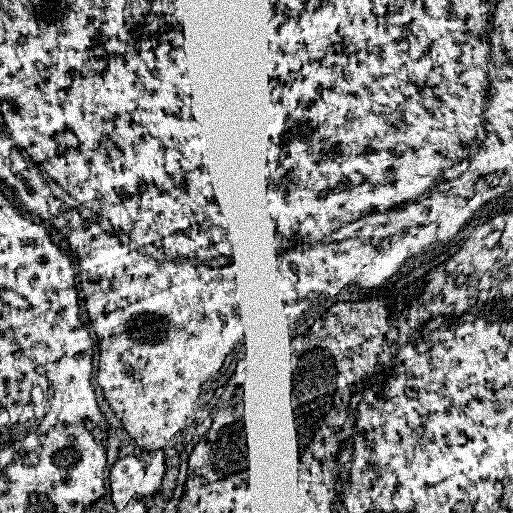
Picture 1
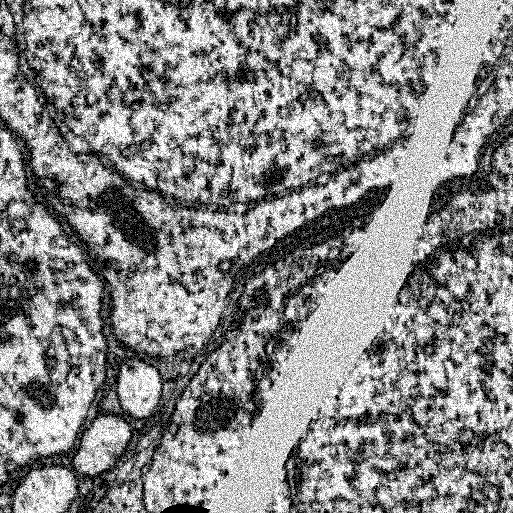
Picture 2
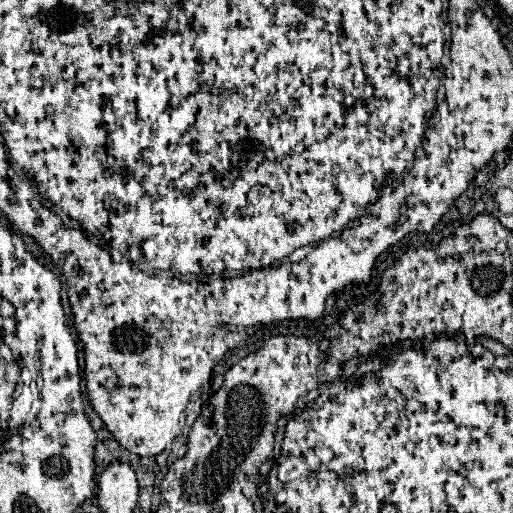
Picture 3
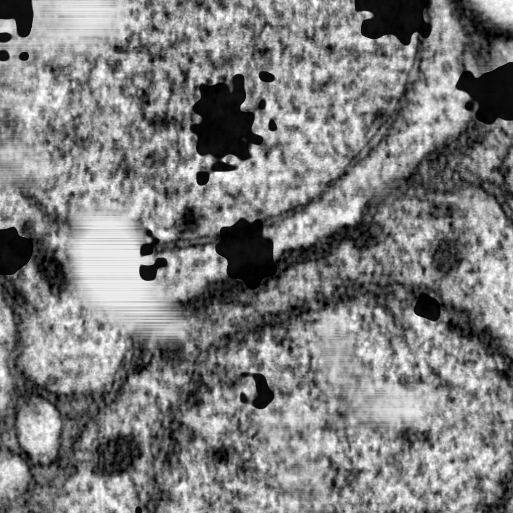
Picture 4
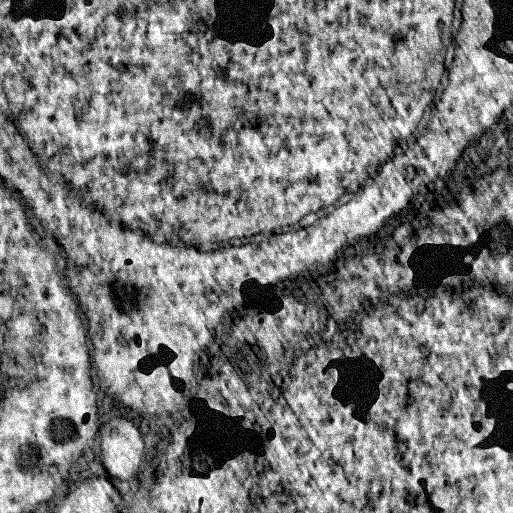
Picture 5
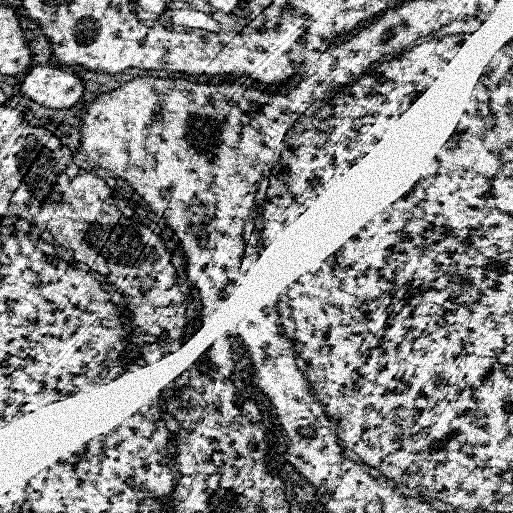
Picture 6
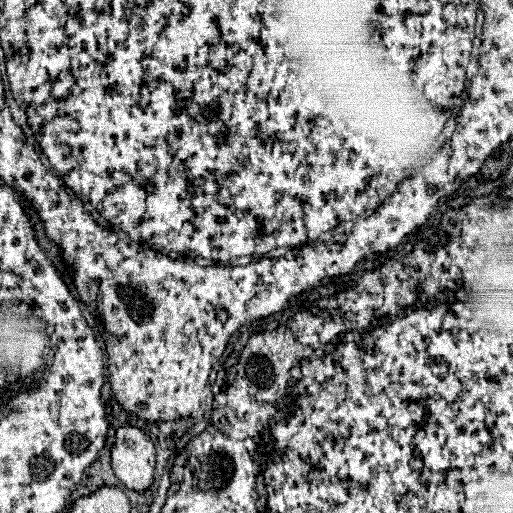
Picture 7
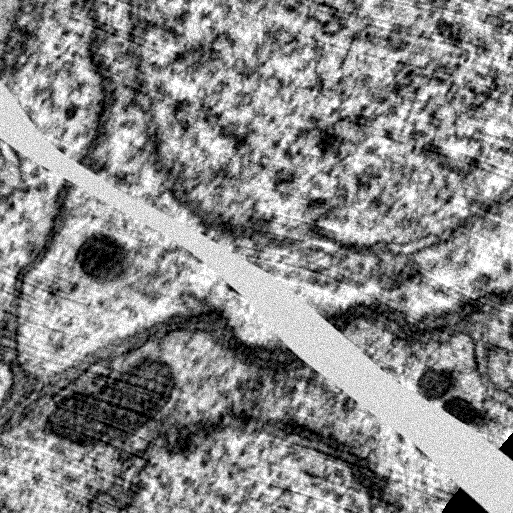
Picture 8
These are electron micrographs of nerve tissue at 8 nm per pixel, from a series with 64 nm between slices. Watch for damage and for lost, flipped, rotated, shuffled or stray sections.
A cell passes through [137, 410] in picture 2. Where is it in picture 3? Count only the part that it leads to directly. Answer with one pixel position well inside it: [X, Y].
[119, 489]

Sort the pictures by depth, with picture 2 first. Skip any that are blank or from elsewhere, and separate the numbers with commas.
2, 4, 7, 5, 6, 3, 1, 8

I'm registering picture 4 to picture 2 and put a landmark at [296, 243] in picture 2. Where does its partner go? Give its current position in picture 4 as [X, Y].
[209, 296]

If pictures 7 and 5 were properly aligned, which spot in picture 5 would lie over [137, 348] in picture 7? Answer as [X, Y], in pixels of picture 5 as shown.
[119, 334]

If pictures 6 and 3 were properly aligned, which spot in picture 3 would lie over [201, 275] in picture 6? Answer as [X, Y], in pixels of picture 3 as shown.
[247, 324]

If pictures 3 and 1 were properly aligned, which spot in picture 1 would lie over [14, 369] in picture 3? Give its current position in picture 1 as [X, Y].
[23, 360]

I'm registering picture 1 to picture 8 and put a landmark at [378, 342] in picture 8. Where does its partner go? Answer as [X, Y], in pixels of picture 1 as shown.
[502, 239]

